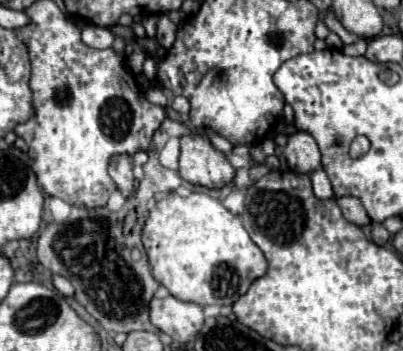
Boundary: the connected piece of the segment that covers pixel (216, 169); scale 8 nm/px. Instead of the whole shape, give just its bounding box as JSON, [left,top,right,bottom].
[178,134,236,188]

